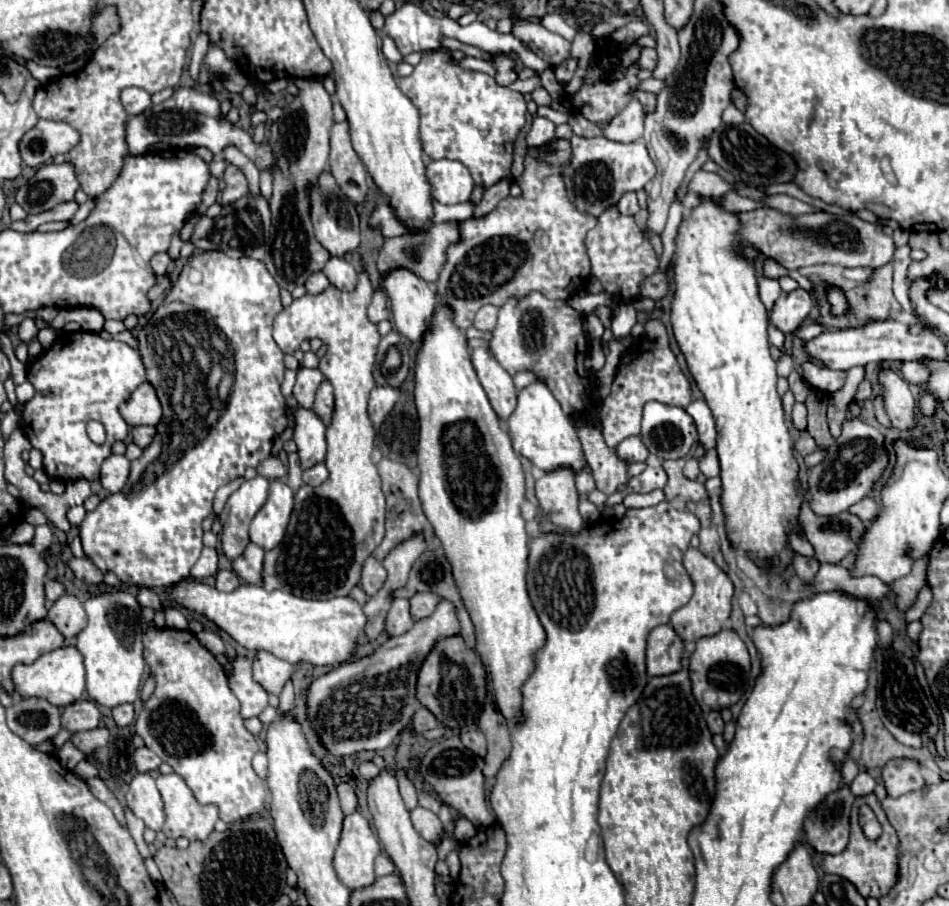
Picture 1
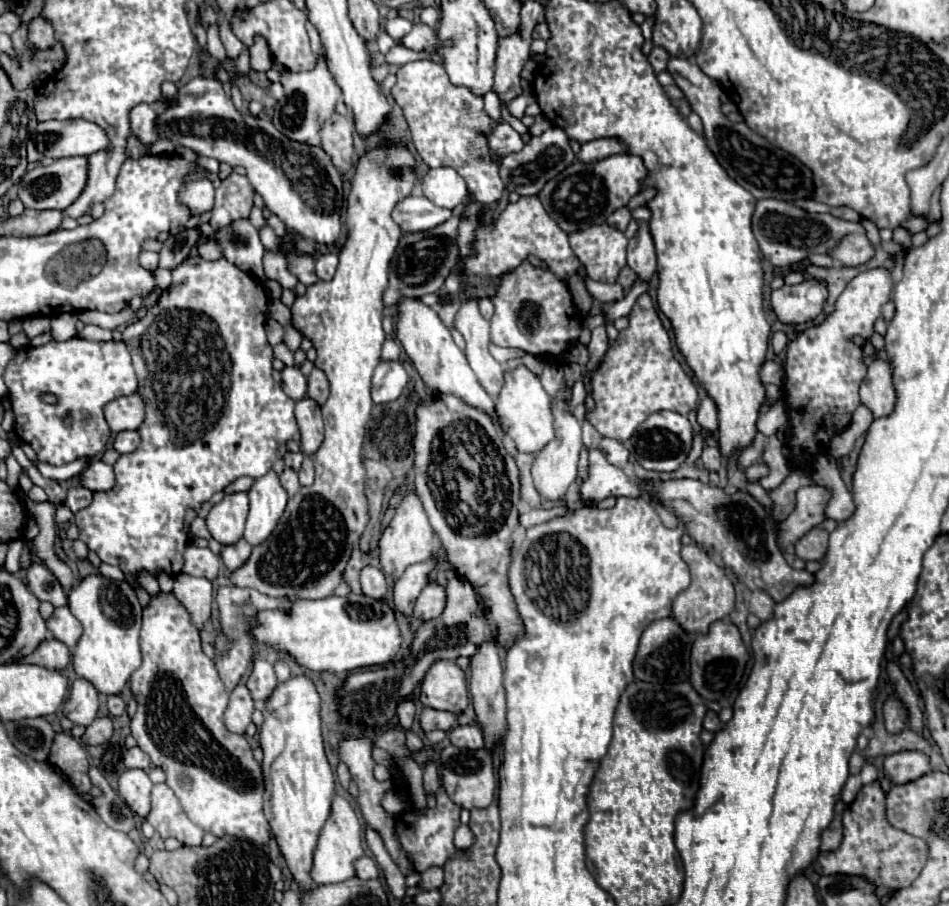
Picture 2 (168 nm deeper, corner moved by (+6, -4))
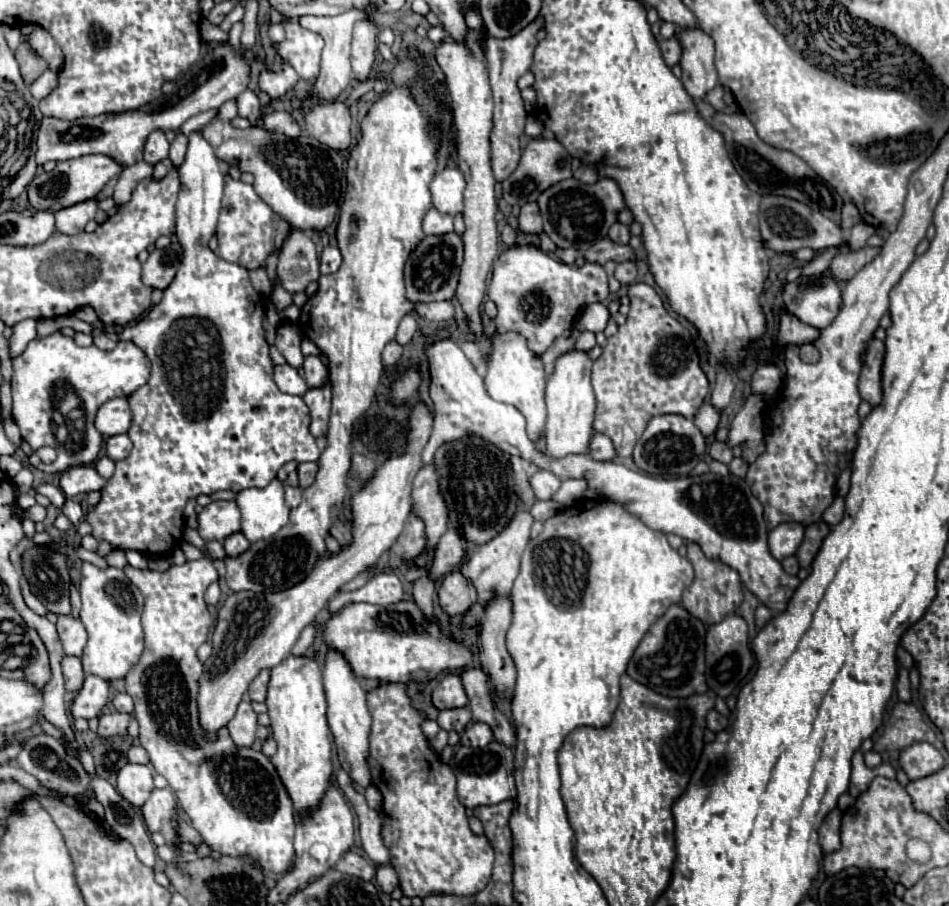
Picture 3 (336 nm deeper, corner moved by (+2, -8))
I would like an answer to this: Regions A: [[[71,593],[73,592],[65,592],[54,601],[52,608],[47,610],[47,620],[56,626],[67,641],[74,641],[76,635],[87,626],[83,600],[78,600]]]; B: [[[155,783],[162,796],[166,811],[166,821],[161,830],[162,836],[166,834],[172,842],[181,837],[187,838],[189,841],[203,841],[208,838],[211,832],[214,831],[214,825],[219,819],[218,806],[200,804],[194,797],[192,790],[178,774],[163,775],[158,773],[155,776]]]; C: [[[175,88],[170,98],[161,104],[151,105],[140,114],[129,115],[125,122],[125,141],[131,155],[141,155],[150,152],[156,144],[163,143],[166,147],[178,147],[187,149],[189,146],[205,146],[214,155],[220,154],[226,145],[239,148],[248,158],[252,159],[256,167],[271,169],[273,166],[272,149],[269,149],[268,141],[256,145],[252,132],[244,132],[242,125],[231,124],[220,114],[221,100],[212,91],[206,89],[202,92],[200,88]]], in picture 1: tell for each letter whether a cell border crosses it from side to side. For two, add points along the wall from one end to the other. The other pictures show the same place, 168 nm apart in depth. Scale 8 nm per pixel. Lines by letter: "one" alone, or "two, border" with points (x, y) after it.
A: one
B: one
C: one

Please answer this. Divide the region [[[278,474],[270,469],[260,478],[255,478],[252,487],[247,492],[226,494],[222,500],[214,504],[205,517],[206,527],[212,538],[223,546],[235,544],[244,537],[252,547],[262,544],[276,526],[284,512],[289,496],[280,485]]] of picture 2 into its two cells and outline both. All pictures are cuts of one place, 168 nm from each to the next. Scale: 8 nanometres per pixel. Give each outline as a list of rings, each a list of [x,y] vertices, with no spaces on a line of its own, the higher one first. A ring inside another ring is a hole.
[[[270,469],[269,473],[255,478],[247,491],[249,512],[243,537],[252,547],[269,538],[287,506],[289,496],[278,478],[278,474]]]
[[[247,492],[226,494],[208,512],[205,517],[206,527],[219,544],[223,546],[235,544],[243,537],[248,512]]]

